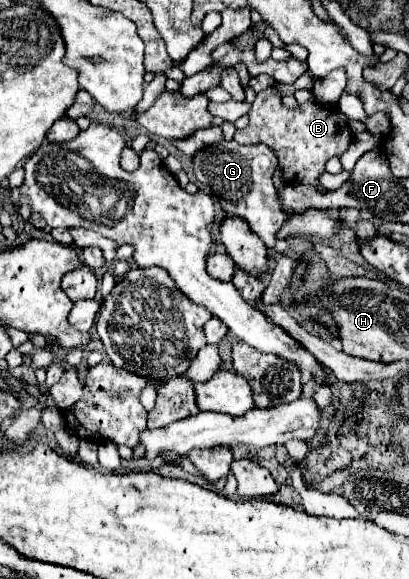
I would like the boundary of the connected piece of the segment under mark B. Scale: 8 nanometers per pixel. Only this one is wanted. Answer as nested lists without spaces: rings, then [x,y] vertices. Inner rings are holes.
[[[268,87],[256,95],[250,111],[250,125],[234,135],[236,143],[252,145],[264,143],[278,157],[278,167],[282,177],[288,183],[302,185],[318,185],[318,175],[324,173],[324,163],[332,157],[340,157],[348,145],[352,143],[352,131],[348,127],[348,117],[340,113],[336,107],[324,105],[298,105],[296,109],[288,109],[282,105],[280,91],[276,87]]]

